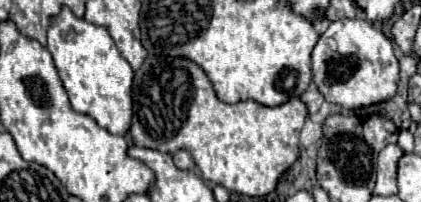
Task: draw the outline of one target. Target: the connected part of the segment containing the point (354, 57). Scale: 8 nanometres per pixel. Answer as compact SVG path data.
M338 20L318 38L312 52L314 84L322 96L348 110L372 106L390 100L398 86L398 58L394 56L392 42L376 30L368 20Z

